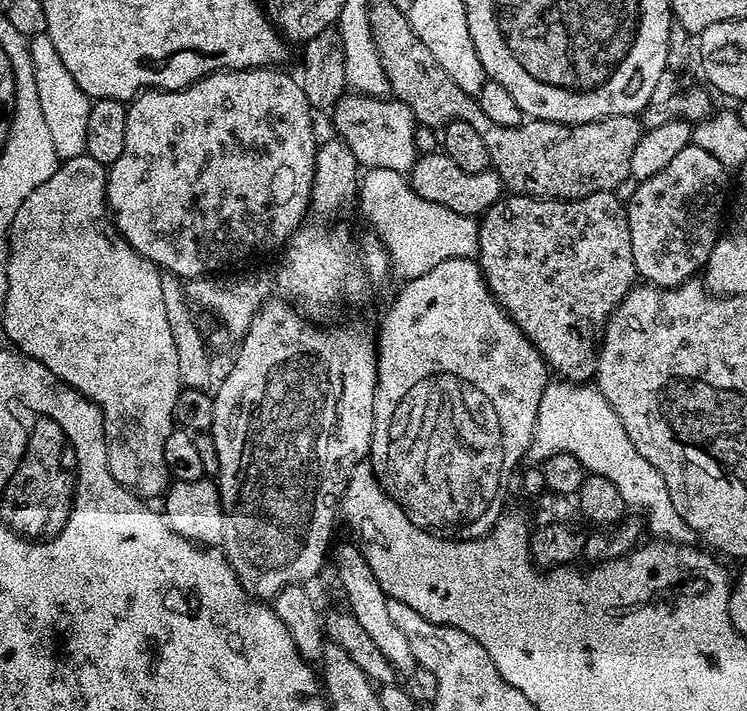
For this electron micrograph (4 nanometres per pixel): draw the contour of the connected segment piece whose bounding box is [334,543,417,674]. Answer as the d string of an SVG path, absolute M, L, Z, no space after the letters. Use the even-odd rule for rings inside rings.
M355 543L338 544L334 548L336 576L340 579L341 590L348 595L347 611L351 612L354 618L358 618L362 630L366 630L366 635L373 640L374 646L378 646L378 650L382 650L386 662L396 667L397 673L411 673L417 667L417 662L410 650L410 642L406 634L402 634L402 630L398 630L398 625L392 621L388 605L390 598L382 590L378 578L374 578L374 570L370 570L370 562L366 562L363 552Z

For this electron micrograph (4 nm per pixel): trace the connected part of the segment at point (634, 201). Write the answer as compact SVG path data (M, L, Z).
M690 143L658 174L639 181L627 207L627 222L630 226L630 244L634 255L637 275L647 283L659 288L676 288L688 279L693 279L708 263L709 256L724 230L724 212L728 194L729 171L720 161Z

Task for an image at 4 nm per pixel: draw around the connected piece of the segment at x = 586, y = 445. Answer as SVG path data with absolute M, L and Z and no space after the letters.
M550 382L544 387L538 402L530 456L533 461L543 462L559 452L574 454L585 473L608 478L622 494L629 509L637 508L644 512L649 530L656 535L653 537L674 544L693 543L694 533L690 526L686 526L682 514L674 510L674 502L670 502L670 490L666 490L662 474L658 474L658 470L654 470L654 466L634 450L634 442L630 442L630 434L626 434L618 414L614 414L614 406L610 406L600 389L591 383Z

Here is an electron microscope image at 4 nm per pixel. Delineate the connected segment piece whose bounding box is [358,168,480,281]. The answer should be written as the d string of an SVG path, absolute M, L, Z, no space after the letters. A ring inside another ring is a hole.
M369 168L358 180L358 201L366 219L372 223L379 243L388 253L390 268L405 281L416 276L425 276L438 262L450 258L469 258L476 256L479 223L473 217L454 214L438 202L426 202L418 198L407 175L389 168ZM365 175L365 176L364 176Z

